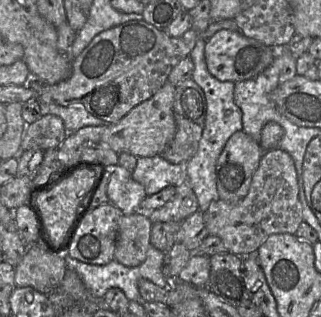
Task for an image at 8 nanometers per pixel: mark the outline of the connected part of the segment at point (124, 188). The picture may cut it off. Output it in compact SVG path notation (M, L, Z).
M119 165L109 167L109 171L107 195L110 203L119 208L123 215L139 211L141 202L147 197L143 185L136 182L132 174Z

